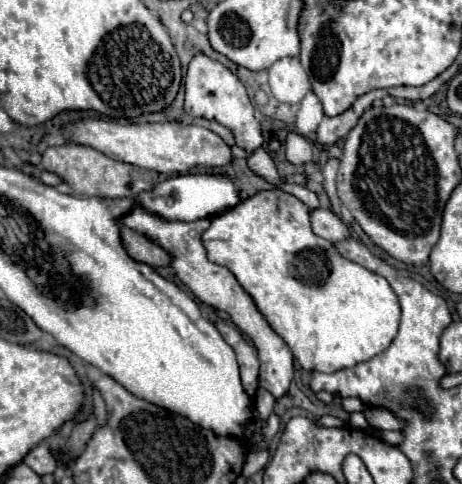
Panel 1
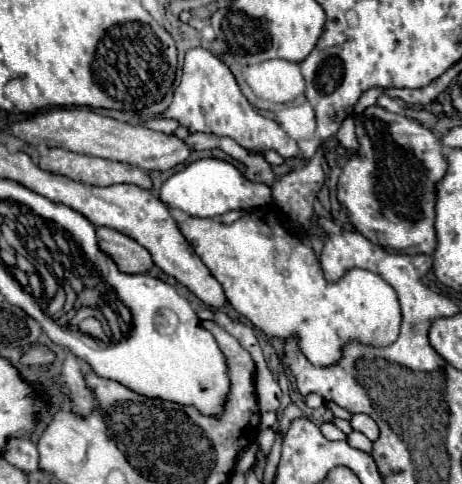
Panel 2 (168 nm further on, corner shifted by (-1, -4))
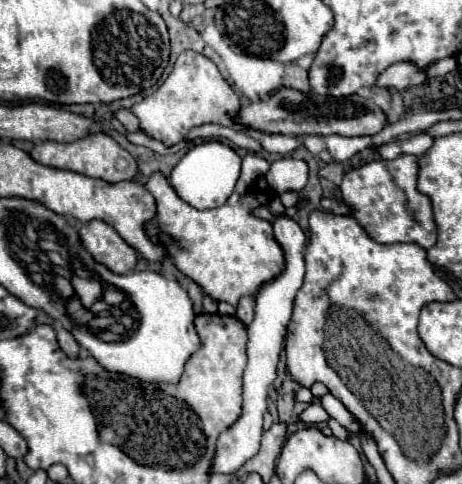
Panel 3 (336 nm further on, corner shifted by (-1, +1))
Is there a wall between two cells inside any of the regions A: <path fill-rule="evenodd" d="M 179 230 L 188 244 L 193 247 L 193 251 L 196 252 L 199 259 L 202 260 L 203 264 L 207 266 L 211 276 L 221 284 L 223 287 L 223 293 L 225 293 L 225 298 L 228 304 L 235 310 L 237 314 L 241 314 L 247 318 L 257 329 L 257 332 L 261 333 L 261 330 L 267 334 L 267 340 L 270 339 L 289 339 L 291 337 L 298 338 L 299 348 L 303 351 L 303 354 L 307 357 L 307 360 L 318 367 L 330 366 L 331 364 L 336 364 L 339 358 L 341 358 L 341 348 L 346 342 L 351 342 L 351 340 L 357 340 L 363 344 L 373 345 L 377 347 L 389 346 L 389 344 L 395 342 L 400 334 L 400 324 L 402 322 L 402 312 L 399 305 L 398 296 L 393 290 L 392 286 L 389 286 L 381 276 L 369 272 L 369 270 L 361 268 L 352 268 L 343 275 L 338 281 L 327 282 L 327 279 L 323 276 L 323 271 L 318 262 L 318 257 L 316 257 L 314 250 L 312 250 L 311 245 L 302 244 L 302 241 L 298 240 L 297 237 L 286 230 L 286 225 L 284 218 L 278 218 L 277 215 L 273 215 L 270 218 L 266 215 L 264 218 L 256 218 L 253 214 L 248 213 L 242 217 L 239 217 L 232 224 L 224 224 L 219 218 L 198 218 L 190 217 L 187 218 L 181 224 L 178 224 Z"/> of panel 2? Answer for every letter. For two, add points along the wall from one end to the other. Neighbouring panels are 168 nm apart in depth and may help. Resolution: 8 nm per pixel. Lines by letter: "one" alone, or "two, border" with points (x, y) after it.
A: one

